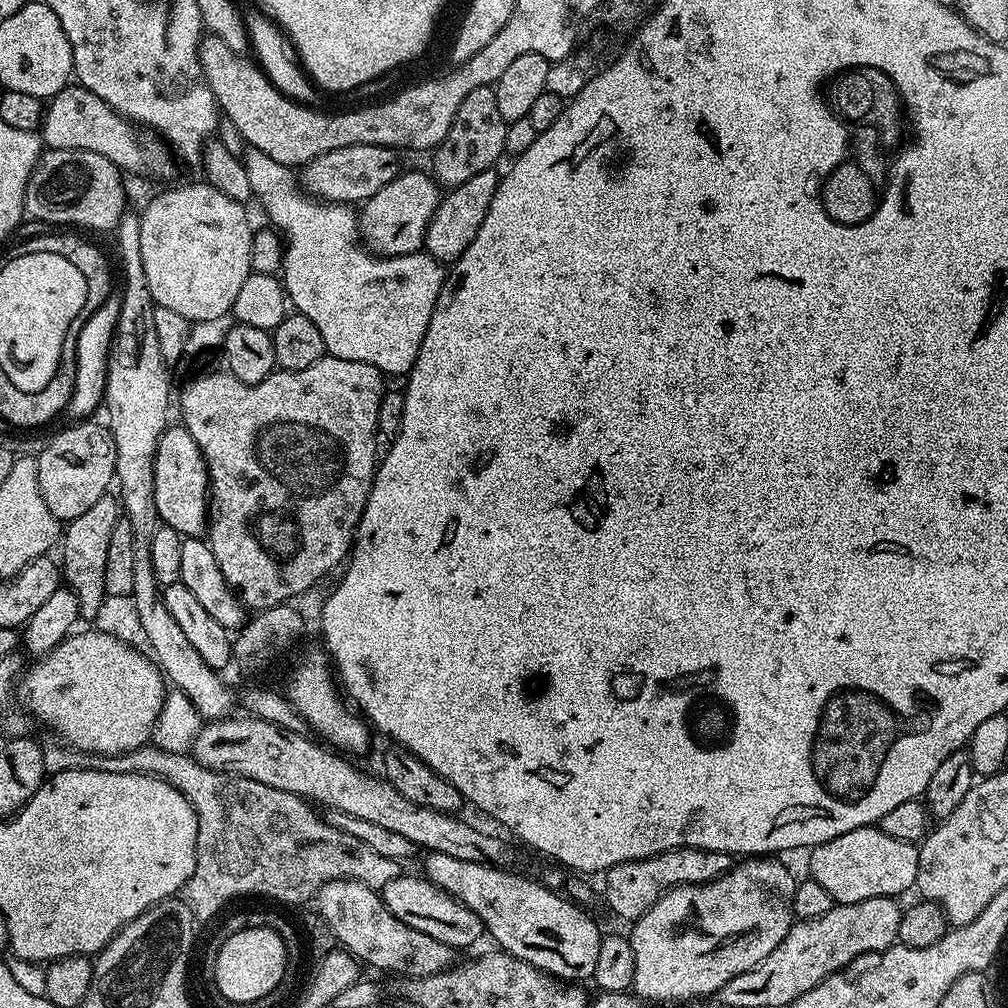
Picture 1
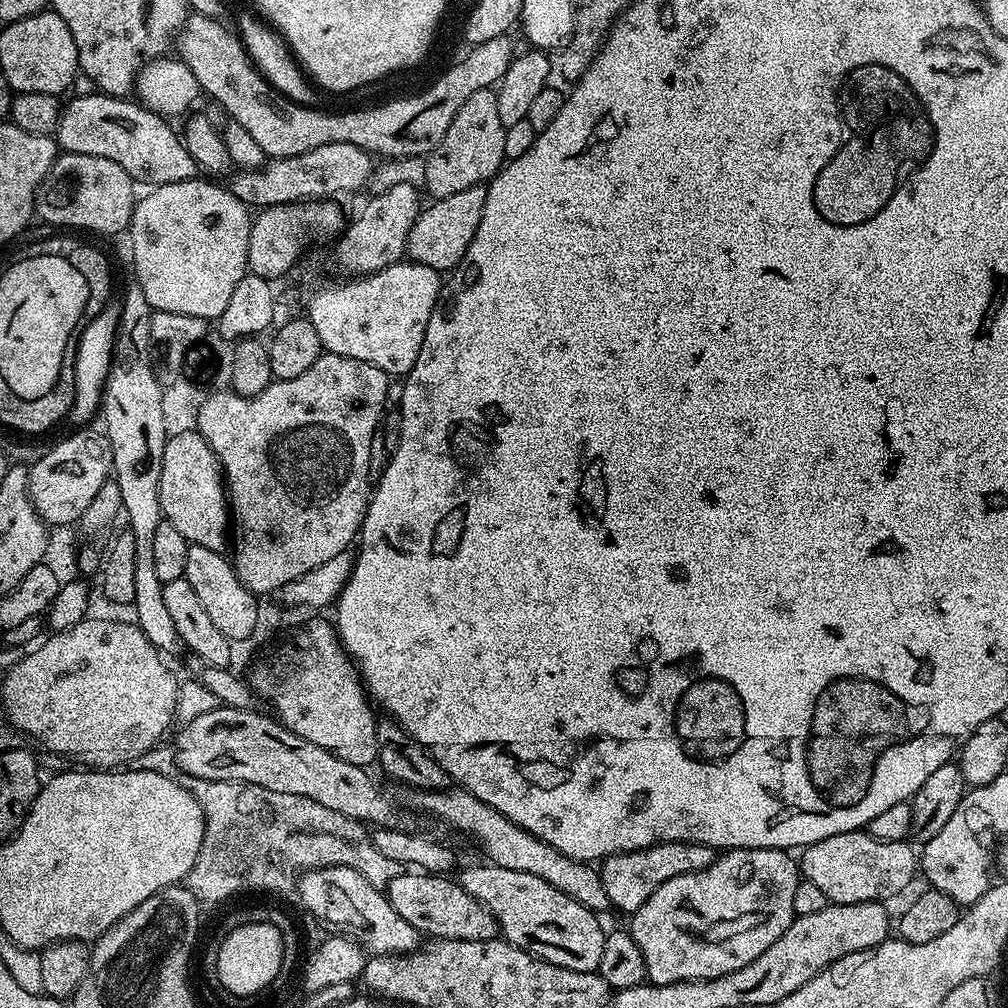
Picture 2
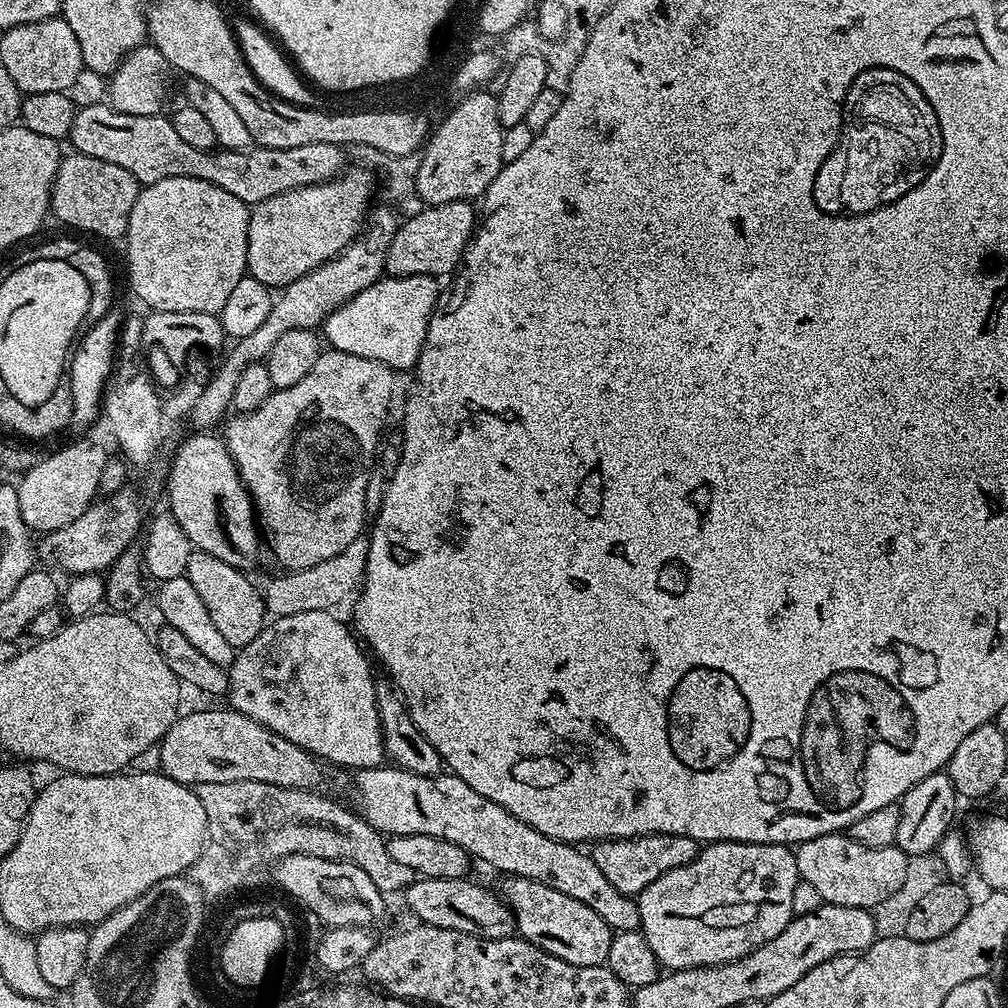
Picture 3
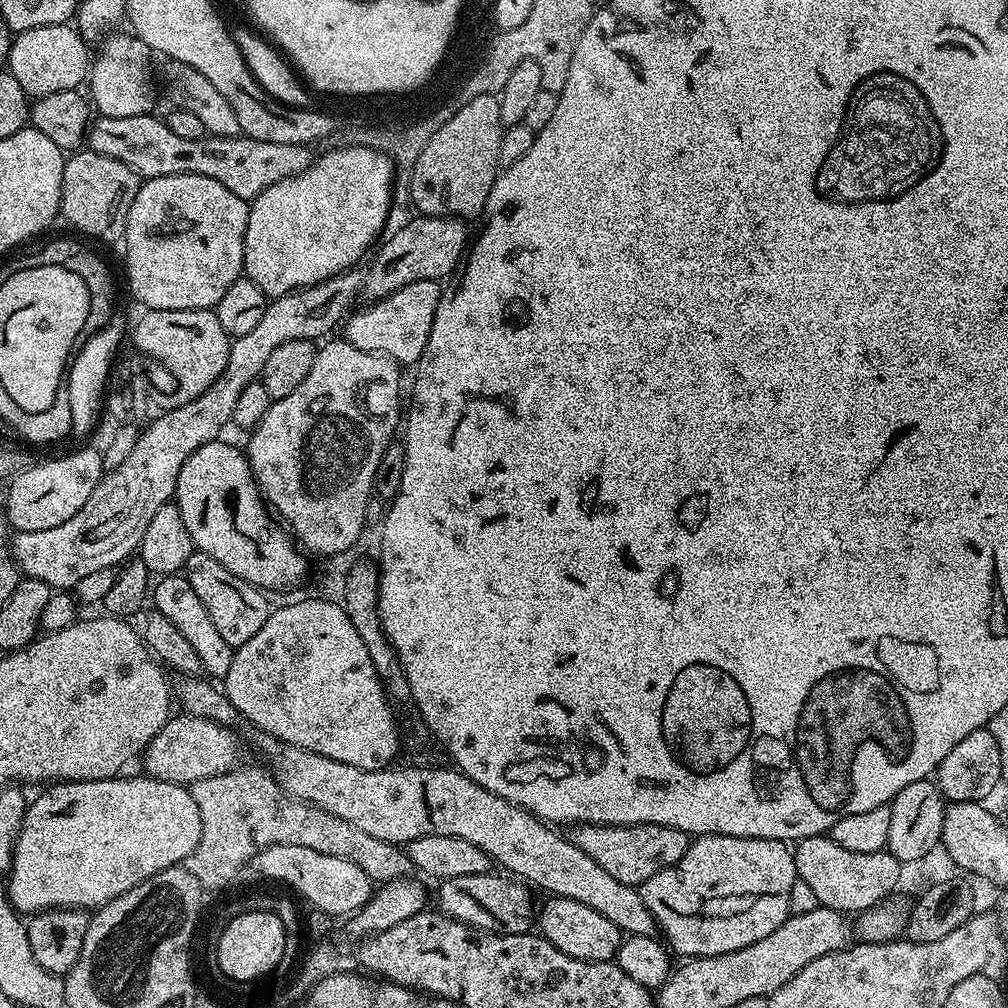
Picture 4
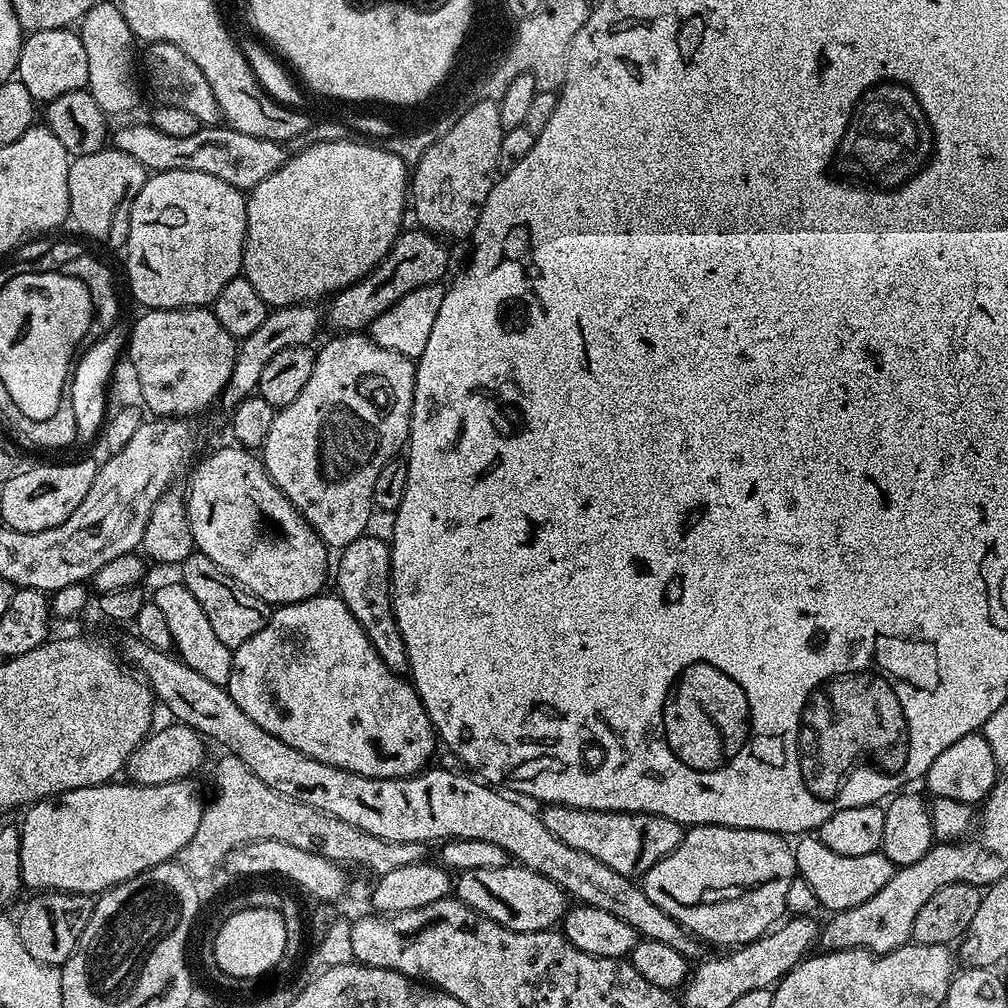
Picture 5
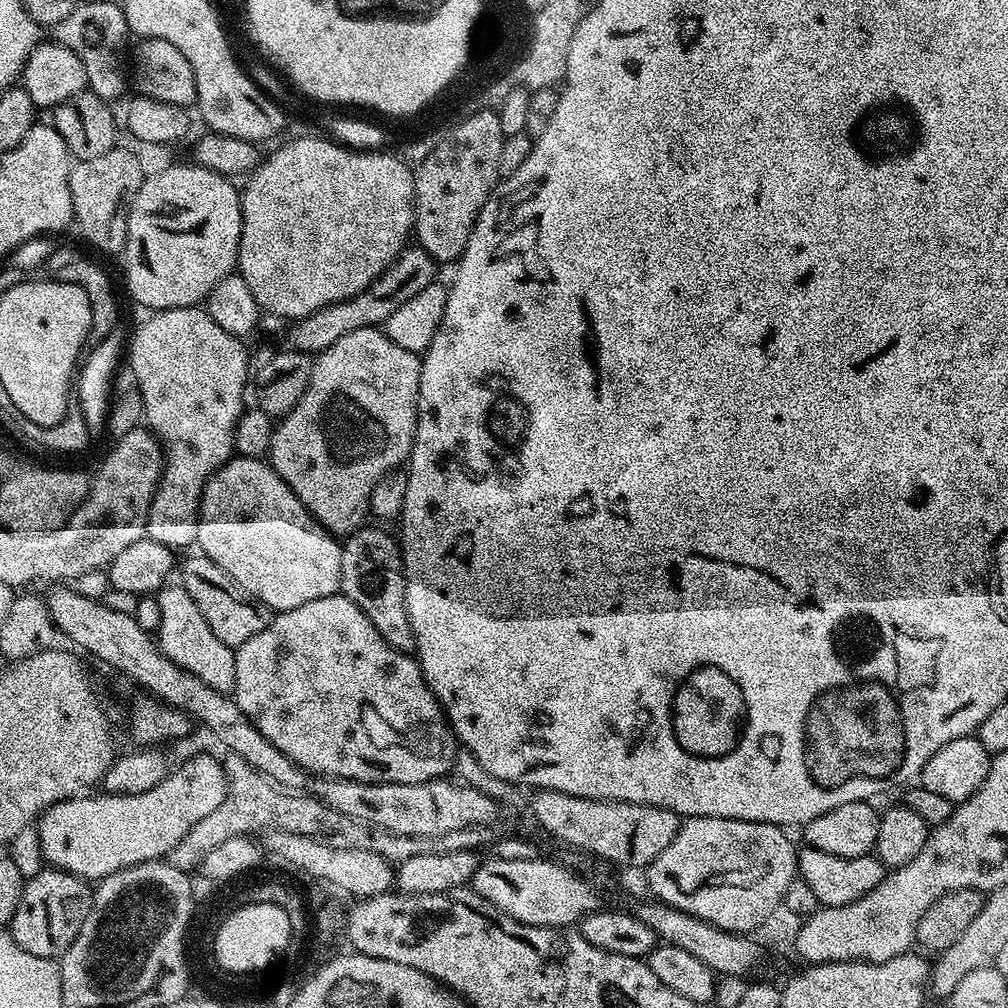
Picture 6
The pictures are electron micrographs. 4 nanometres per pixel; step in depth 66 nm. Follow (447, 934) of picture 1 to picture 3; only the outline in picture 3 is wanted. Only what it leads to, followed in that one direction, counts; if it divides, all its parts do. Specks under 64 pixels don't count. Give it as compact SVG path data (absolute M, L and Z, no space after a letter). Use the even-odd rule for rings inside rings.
M417 878L402 893L402 899L408 903L410 911L421 924L442 926L444 930L459 932L477 932L489 940L507 940L516 932L516 920L507 904L495 891L483 888L480 884L471 884L465 878Z

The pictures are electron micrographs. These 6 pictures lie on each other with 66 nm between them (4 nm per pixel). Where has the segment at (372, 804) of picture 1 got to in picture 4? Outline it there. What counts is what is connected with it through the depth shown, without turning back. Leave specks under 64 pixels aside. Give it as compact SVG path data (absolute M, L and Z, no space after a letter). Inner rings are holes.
M187 714L169 715L158 734L144 747L143 771L154 780L165 780L171 784L192 785L196 780L231 772L241 763L240 740L226 724Z

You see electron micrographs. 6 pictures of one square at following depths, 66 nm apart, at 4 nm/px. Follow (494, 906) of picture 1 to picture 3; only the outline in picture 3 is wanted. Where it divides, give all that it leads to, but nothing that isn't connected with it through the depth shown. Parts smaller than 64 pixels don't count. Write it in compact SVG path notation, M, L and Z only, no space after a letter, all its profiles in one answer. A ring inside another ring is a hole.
M508 876L498 887L499 895L502 897L512 917L516 920L516 932L523 939L528 940L534 946L546 950L546 954L554 954L554 958L562 958L562 962L570 962L570 966L604 966L607 965L610 954L610 942L614 935L614 929L590 906L578 902L578 898L570 898L570 894L561 894L550 886L542 886L542 882L534 882L530 878L521 876Z

